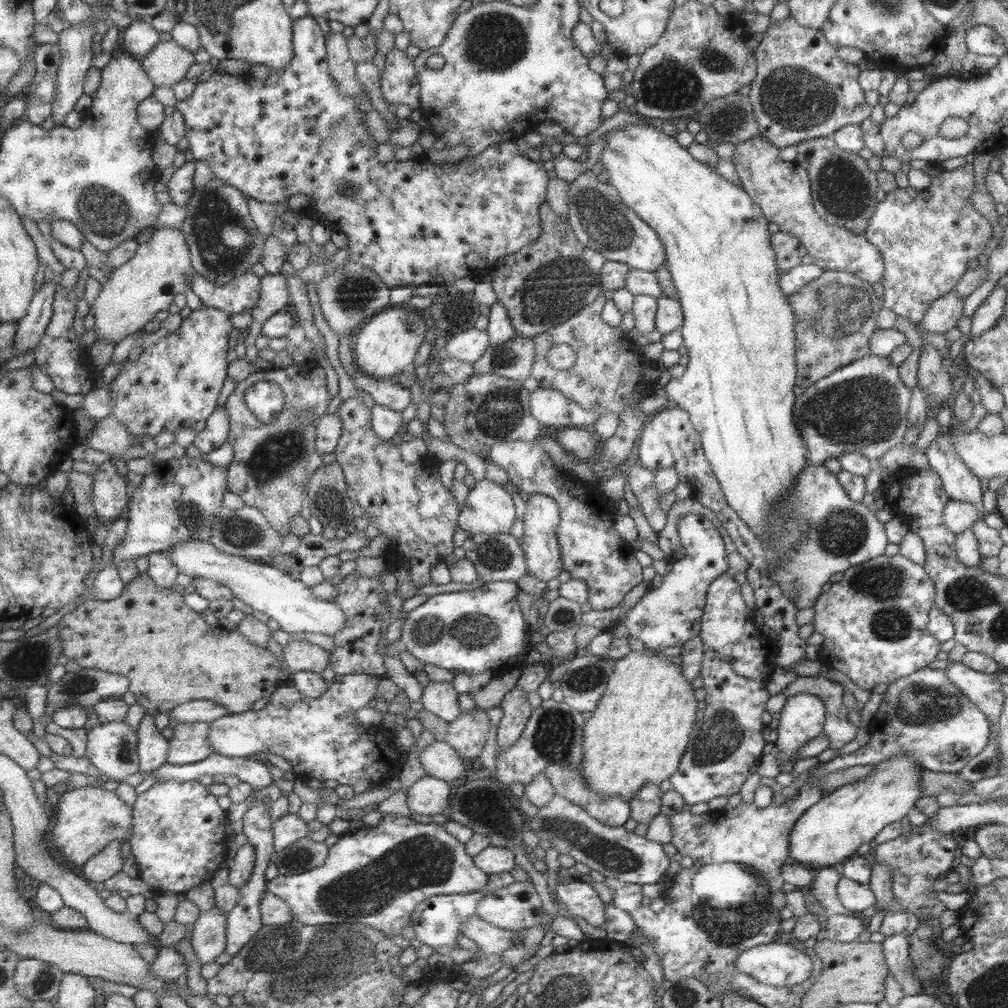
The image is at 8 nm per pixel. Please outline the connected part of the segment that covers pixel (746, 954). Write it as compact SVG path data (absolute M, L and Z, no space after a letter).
M776 940L739 953L733 968L760 984L789 987L809 978L812 964L805 953Z

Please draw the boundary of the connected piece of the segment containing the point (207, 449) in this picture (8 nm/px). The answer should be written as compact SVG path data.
M226 404L218 406L204 424L206 427L196 434L193 445L202 454L207 454L217 450L229 440L231 420L229 420Z

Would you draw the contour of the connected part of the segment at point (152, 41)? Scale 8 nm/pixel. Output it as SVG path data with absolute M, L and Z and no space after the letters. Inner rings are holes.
M135 18L124 32L124 50L135 58L144 58L153 52L161 42L161 32L157 32L150 23Z

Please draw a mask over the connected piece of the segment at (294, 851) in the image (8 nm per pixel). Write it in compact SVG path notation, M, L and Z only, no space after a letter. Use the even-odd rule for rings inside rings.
M305 837L282 850L274 863L279 867L280 874L293 876L323 866L329 853L330 846L323 841L315 842Z

